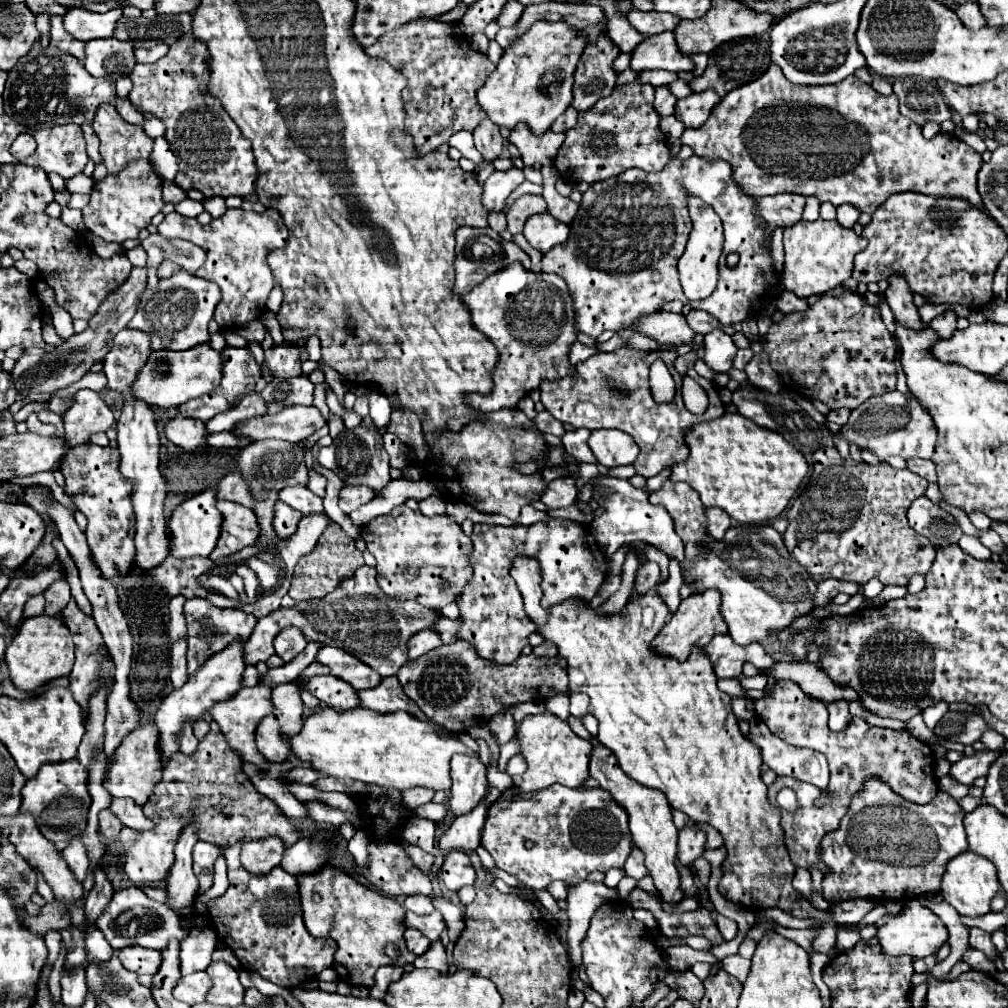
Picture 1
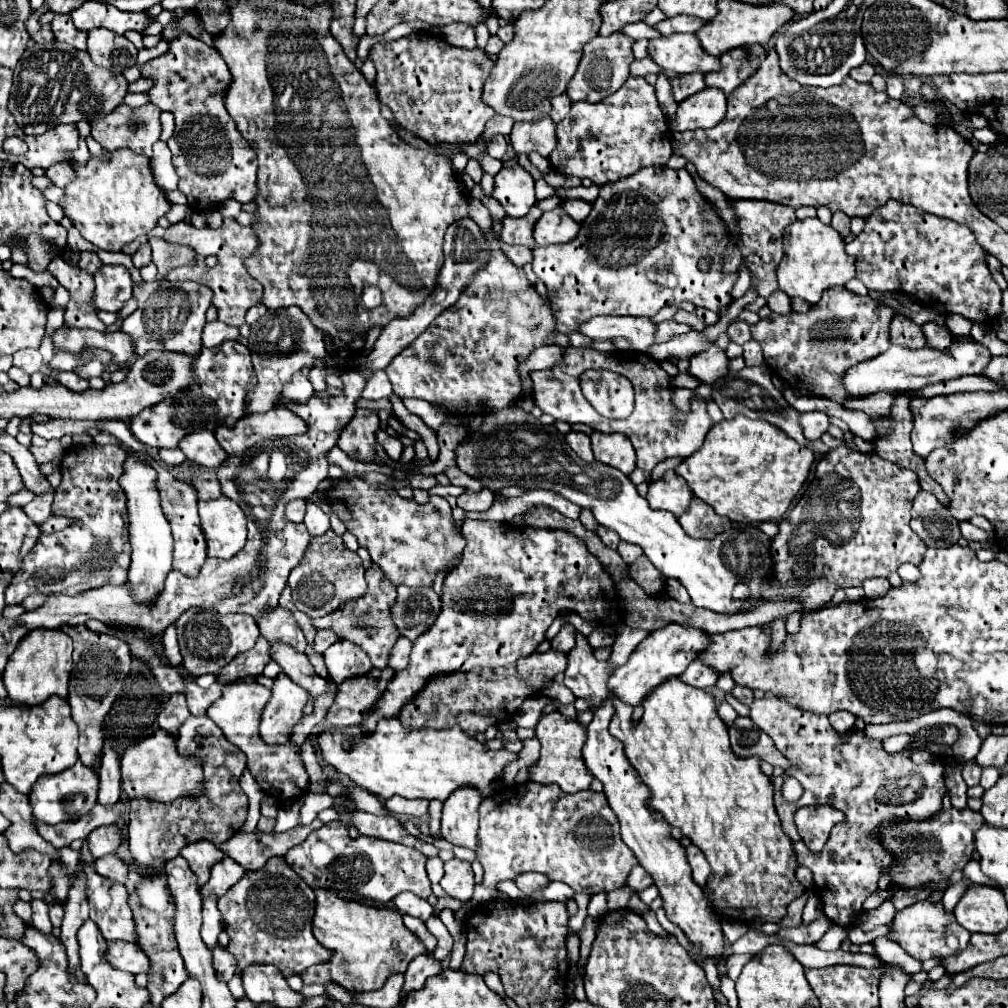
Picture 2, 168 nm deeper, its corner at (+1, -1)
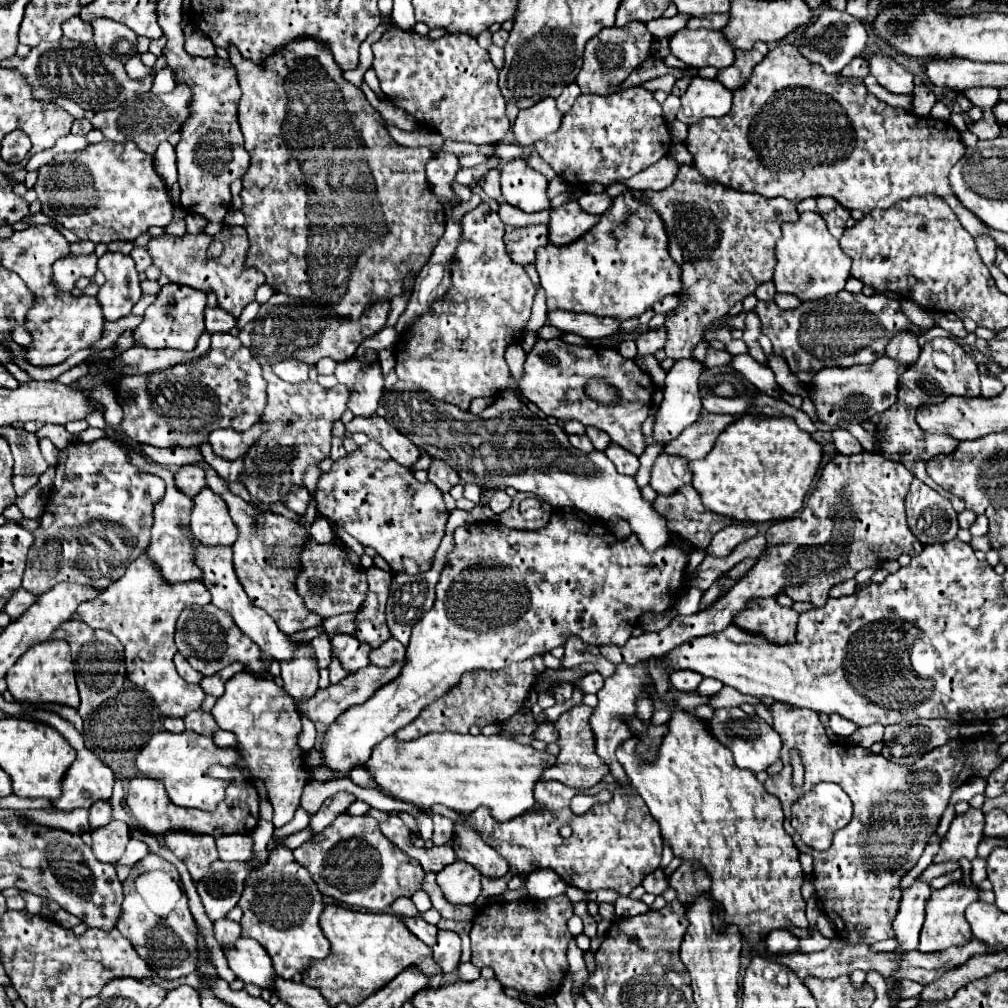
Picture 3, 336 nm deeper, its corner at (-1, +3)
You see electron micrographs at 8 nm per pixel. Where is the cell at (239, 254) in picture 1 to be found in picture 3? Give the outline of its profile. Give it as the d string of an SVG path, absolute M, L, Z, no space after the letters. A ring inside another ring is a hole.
M224 226L220 234L206 236L206 234L186 234L182 238L172 234L162 234L158 238L152 238L148 242L148 252L154 260L154 266L162 270L164 276L168 276L176 284L186 284L196 290L212 290L218 296L218 306L236 318L242 314L242 310L254 300L254 292L260 284L264 284L264 274L256 268L246 268L244 260L248 254L248 234L242 226ZM220 240L222 242L222 254L212 260L208 258L208 246Z

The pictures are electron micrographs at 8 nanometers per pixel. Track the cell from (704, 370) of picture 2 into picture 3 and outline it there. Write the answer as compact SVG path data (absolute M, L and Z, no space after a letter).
M692 358L686 360L678 360L672 370L666 374L664 380L664 400L658 406L658 412L654 416L654 428L652 428L652 436L654 442L658 444L668 444L670 440L674 440L684 428L692 426L692 422L696 422L696 414L700 414L702 406L700 406L700 392L698 392L698 380L702 376L704 364L696 362Z

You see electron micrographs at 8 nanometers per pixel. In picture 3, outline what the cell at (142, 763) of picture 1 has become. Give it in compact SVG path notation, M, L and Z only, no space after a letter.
M158 732L150 738L150 742L140 750L136 758L136 766L140 772L160 780L166 786L166 792L170 800L176 806L184 808L200 808L200 810L216 810L216 806L224 800L224 790L230 784L230 780L216 780L208 776L208 768L212 764L220 764L226 768L238 768L240 754L234 748L218 748L212 738L204 738L196 732L184 732L184 734L168 734Z

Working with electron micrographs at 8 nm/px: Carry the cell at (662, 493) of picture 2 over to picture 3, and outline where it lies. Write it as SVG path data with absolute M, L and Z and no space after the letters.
M664 452L656 458L654 468L652 468L650 486L658 494L668 496L688 482L692 482L692 472L688 470L688 460L684 460L680 456L670 456Z

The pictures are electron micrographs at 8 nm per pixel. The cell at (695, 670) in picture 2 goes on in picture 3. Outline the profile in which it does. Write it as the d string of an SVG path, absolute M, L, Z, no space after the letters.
M676 670L674 674L670 674L670 684L680 692L694 692L698 688L700 680L702 680L702 676L692 670Z

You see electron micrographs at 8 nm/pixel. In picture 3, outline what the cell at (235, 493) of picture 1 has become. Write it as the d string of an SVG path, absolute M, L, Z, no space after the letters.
M184 466L176 470L174 484L182 494L194 498L204 488L204 472L196 470L196 466Z

